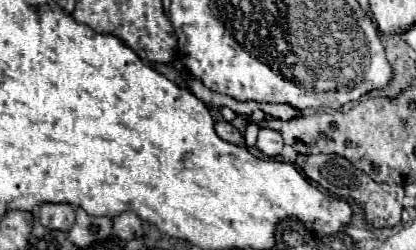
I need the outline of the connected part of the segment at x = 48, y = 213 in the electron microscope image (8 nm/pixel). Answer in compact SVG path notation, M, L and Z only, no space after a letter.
M43 204L39 220L51 230L71 230L75 222L75 208L71 204Z

